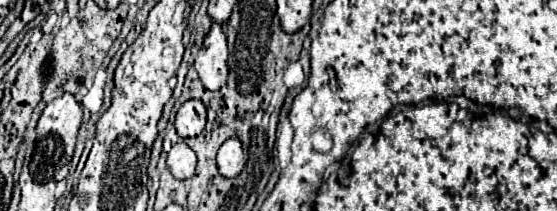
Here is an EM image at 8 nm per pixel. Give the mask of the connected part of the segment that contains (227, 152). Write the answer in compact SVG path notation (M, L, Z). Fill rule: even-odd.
M230 138L218 150L218 170L224 178L236 178L246 164L240 140Z

